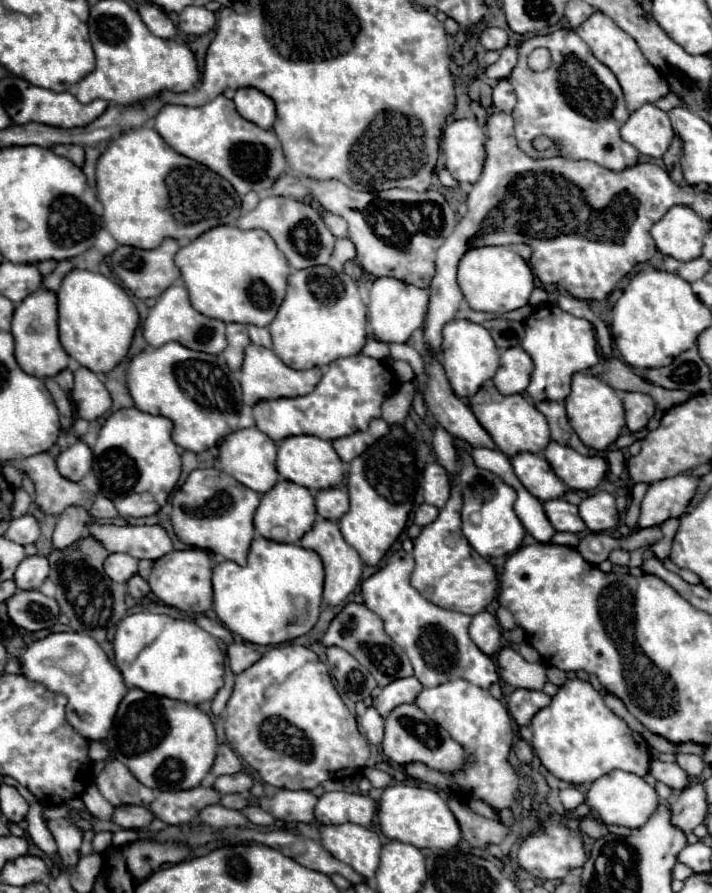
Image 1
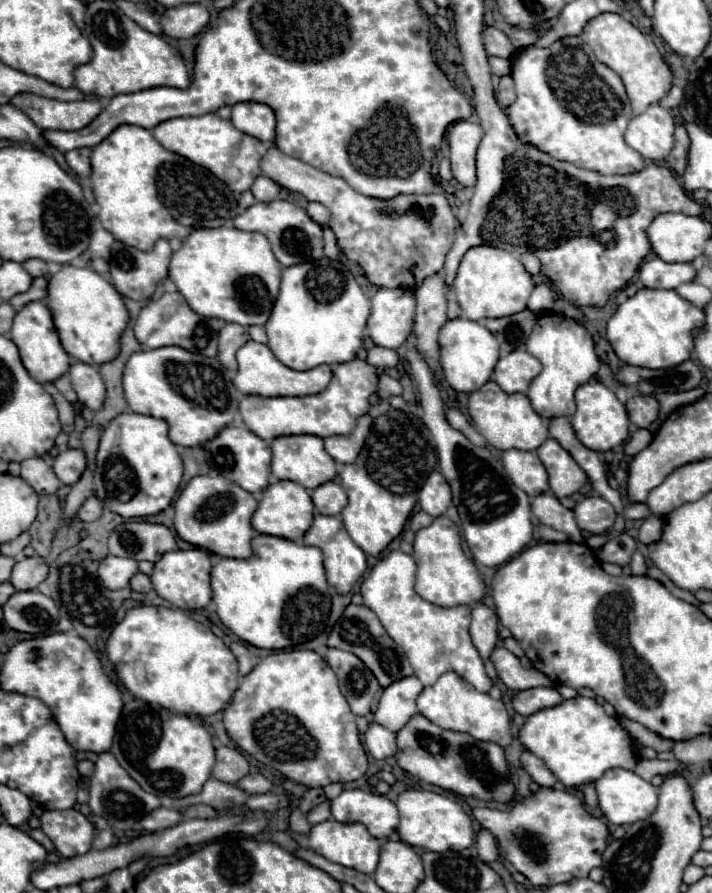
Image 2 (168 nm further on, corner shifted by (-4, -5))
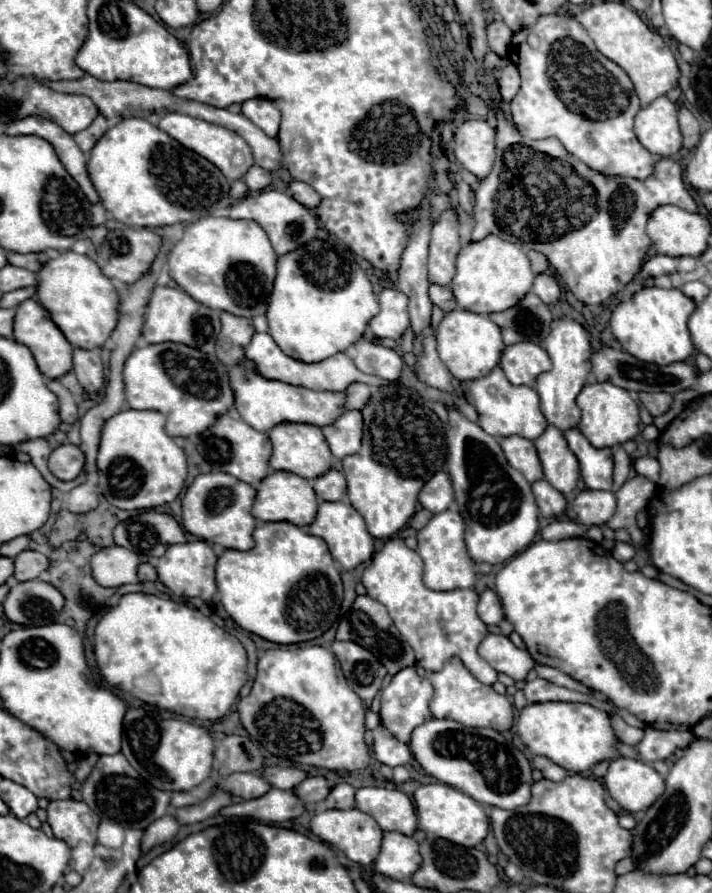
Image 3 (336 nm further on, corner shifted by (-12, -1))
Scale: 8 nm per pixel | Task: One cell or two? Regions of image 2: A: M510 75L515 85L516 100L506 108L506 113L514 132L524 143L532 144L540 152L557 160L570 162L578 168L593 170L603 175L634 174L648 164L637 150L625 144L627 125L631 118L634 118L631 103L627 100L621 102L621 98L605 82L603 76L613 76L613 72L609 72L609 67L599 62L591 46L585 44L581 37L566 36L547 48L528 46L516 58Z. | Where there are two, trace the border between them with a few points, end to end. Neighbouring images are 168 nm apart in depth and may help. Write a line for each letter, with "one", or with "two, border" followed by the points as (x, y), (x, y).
A: one

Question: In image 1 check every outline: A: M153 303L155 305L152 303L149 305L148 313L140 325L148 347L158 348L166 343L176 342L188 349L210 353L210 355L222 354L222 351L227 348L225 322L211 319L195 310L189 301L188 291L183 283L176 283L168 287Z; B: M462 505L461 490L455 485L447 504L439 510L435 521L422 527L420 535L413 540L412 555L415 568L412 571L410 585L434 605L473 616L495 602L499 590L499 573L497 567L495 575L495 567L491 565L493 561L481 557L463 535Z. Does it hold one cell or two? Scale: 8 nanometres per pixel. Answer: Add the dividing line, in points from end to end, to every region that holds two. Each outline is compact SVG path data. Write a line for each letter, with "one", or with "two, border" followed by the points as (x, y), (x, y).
A: one
B: one

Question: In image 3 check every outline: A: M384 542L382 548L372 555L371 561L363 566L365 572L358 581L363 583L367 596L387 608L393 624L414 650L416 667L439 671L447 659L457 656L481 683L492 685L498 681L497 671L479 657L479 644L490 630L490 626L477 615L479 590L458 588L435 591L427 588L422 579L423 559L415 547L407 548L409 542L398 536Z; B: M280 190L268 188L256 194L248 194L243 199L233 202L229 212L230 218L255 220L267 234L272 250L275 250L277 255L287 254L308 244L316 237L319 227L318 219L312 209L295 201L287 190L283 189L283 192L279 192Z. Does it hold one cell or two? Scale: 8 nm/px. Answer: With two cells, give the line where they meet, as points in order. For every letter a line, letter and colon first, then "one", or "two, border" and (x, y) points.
A: one
B: one

